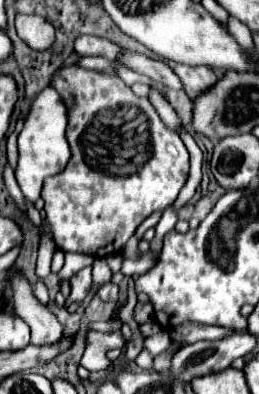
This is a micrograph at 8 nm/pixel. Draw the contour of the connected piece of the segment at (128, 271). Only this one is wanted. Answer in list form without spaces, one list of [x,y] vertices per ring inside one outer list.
[[[148,251],[142,259],[138,259],[138,261],[124,261],[124,265],[122,265],[122,273],[126,275],[126,277],[132,277],[132,275],[142,275],[142,273],[146,273],[148,269],[152,269],[152,265],[158,261],[158,253],[152,253],[152,251]]]

